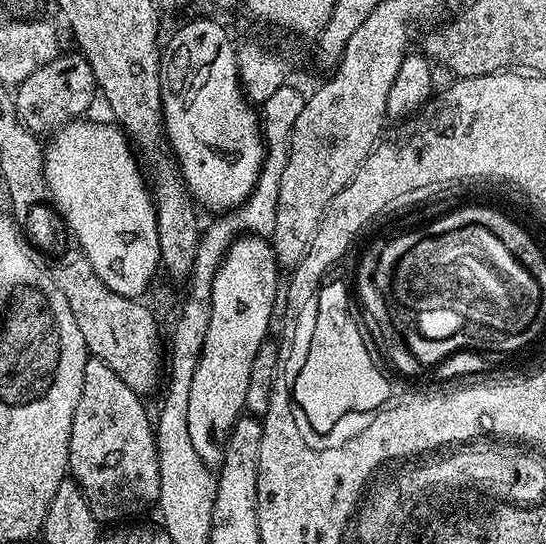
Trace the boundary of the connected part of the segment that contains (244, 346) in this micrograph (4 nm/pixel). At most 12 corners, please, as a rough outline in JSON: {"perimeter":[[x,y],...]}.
{"perimeter":[[238,236],[211,287],[187,405],[199,459],[221,465],[270,336],[279,266]]}

